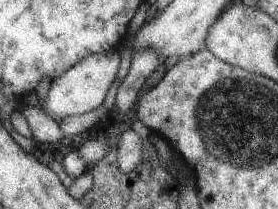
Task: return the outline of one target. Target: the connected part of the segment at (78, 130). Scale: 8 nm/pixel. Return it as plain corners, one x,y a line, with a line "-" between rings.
115,77
105,100
101,103
101,106
98,106
95,110
90,110
89,112
83,113
79,116
68,116
63,118
59,126
61,127
65,138
69,139
74,134
81,134
82,132
85,132
85,130
93,128
97,122
103,120
105,116
108,116
107,113
114,107
119,85
119,80

